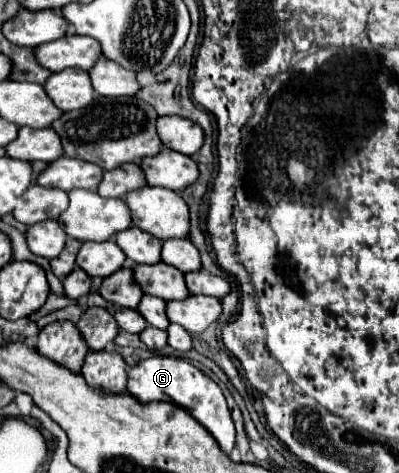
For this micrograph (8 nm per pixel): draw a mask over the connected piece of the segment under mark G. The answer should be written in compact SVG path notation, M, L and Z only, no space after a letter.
M155 356L147 358L135 366L129 368L129 382L127 392L133 394L141 402L153 402L153 400L167 400L177 406L181 406L185 412L189 412L209 434L217 440L221 450L229 454L235 446L235 426L225 402L225 396L221 388L207 378L199 368L185 360L177 360L171 356Z

